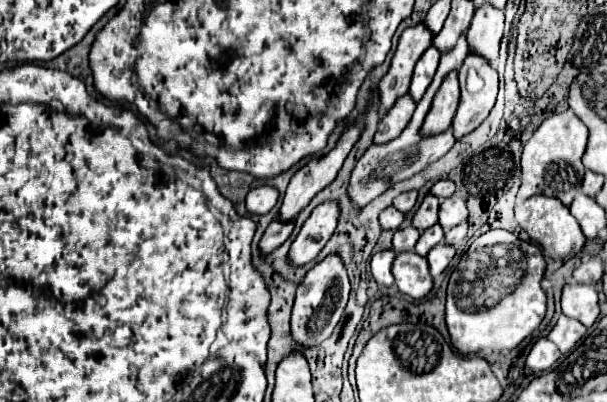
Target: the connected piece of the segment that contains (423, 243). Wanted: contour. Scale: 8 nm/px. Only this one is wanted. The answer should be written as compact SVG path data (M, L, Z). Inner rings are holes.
M435 224L435 226L427 228L427 230L421 234L421 238L419 238L417 246L415 246L415 252L417 252L419 256L427 256L427 252L429 252L435 244L439 244L441 240L443 240L443 228L441 228L439 224Z

